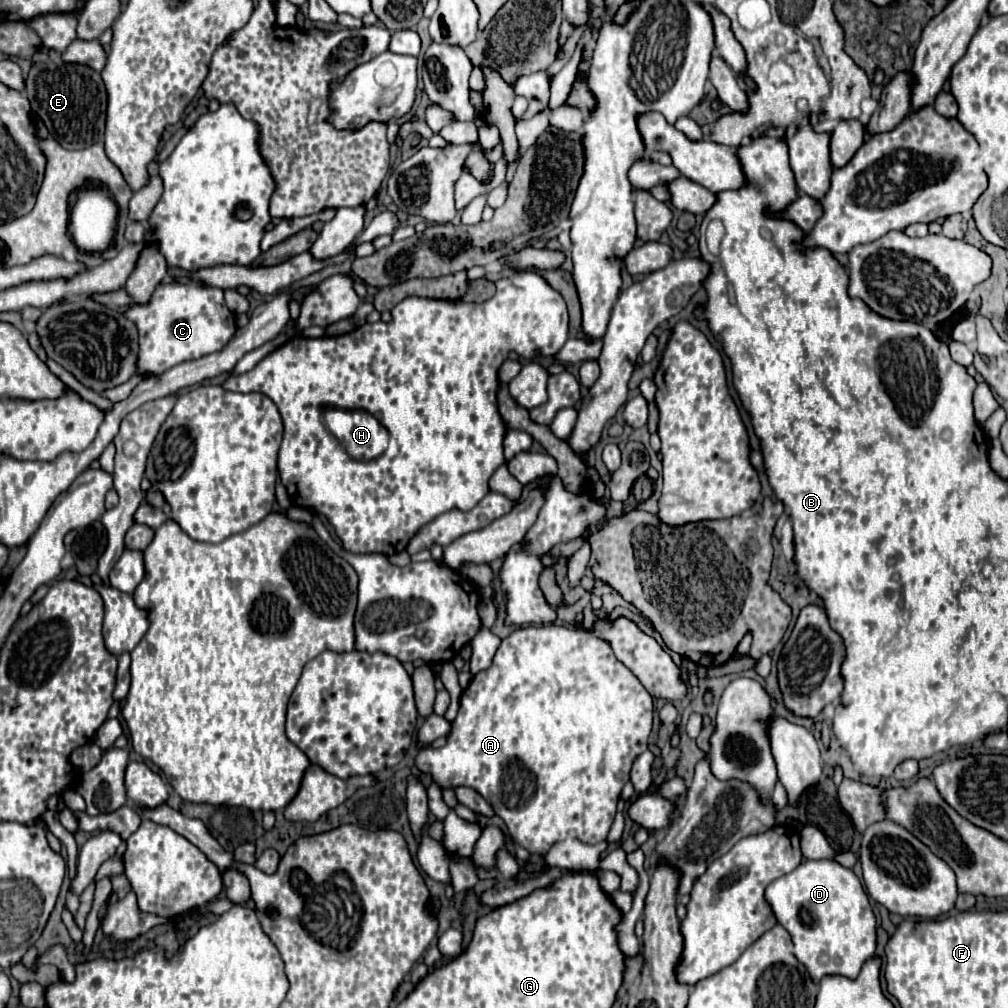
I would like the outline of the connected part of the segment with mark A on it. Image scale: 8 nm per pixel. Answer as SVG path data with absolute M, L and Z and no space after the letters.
M541 625L541 627L521 627L515 629L509 637L501 641L501 647L495 653L493 665L473 677L469 687L461 695L459 713L453 721L447 745L441 749L419 749L415 755L415 765L421 773L427 773L441 789L455 789L455 787L471 787L477 793L481 793L489 805L495 809L495 813L503 819L507 833L513 837L513 841L521 847L525 847L529 853L545 855L551 845L565 837L577 837L581 843L599 843L607 839L607 833L611 829L617 801L621 795L623 785L629 781L629 771L639 753L647 749L647 739L651 735L653 727L653 697L647 693L647 689L641 685L641 681L615 657L611 645L587 631L571 631L561 625Z

